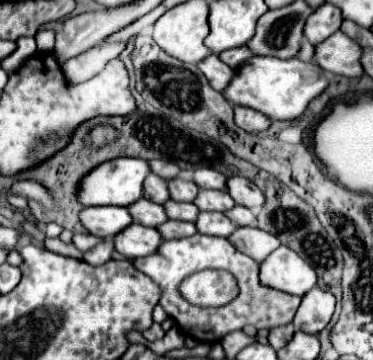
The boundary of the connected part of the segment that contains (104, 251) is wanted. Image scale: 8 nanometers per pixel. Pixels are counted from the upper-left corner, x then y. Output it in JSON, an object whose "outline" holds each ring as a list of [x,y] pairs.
{"outline":[[[103,240],[101,244],[97,244],[89,252],[85,252],[83,260],[91,266],[99,266],[99,264],[105,264],[111,258],[111,252],[113,252],[113,240]]]}

